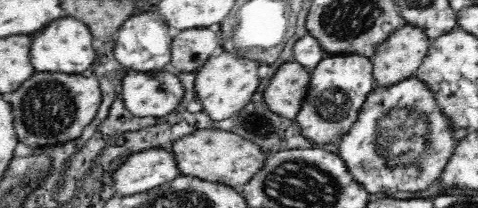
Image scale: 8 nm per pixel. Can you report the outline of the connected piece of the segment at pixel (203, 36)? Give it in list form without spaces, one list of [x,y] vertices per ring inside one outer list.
[[[209,27],[180,31],[173,38],[171,64],[178,71],[195,71],[204,66],[219,45],[219,36]]]

